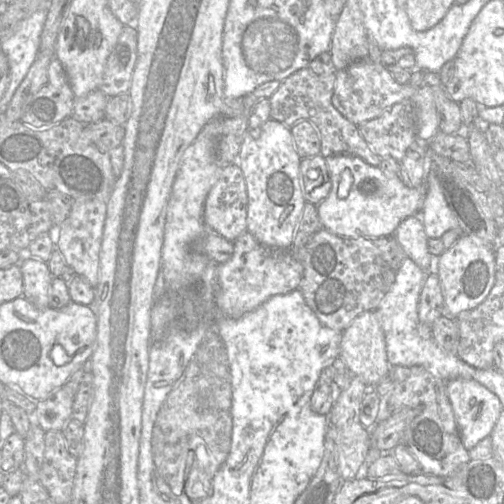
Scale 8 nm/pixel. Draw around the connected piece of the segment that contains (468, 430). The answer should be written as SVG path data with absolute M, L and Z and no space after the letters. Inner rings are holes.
M473 380L445 382L447 396L467 451L489 437L503 409L499 398Z

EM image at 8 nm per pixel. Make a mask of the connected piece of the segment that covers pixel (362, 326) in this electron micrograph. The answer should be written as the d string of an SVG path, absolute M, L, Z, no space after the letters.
M375 310L365 311L342 331L339 358L353 376L359 377L367 386L375 386L390 370L387 360L383 328Z

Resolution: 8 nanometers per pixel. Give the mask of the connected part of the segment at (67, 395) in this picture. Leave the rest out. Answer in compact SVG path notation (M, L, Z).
M61 387L54 391L47 399L37 404L33 414L37 423L45 432L62 430L72 418L73 401L76 393Z

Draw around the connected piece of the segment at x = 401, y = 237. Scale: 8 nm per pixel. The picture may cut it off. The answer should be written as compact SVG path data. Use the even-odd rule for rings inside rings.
M420 215L409 216L402 220L394 232L394 238L406 256L419 268L425 272L434 270L435 257L428 250L428 237Z

